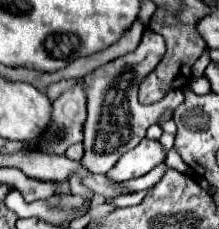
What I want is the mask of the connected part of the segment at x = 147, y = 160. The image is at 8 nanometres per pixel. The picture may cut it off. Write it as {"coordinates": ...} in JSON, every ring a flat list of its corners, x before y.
{"coordinates":[[144,138,138,148,132,148,130,152,122,154,118,164,106,174,112,182,124,182,130,178,138,178,148,174,154,166,158,166,164,160,164,150,158,140]]}

